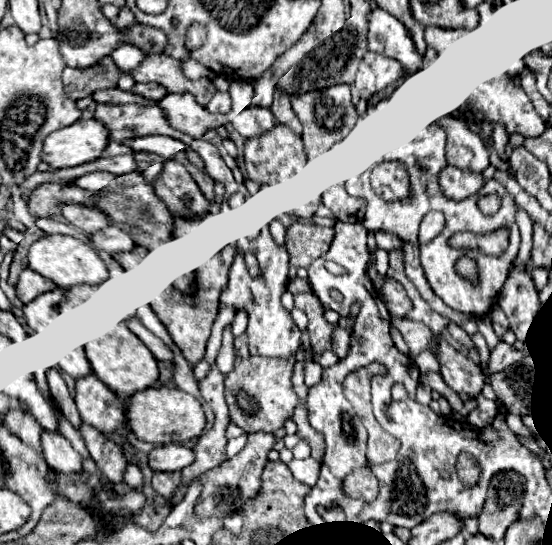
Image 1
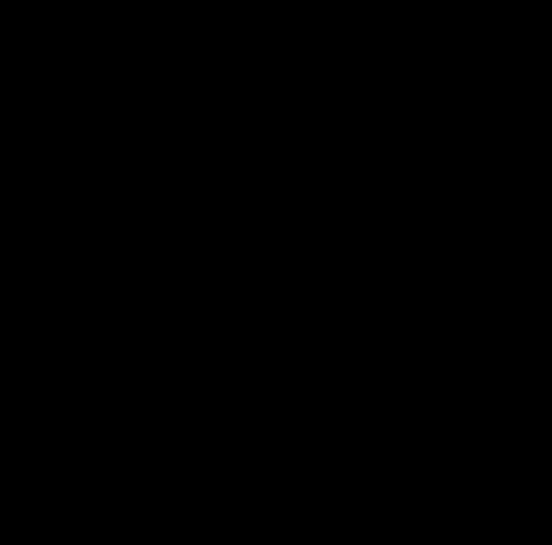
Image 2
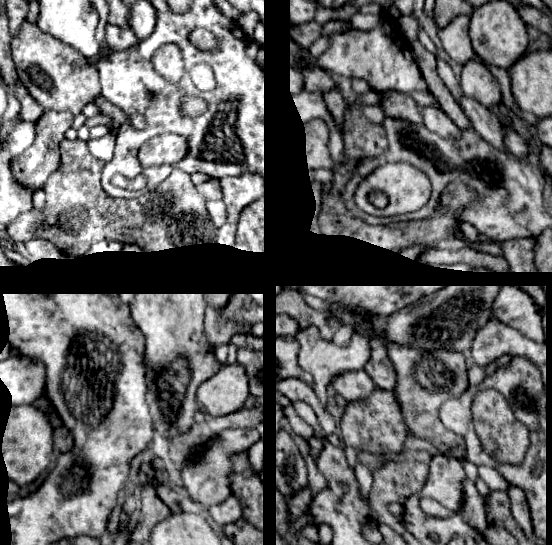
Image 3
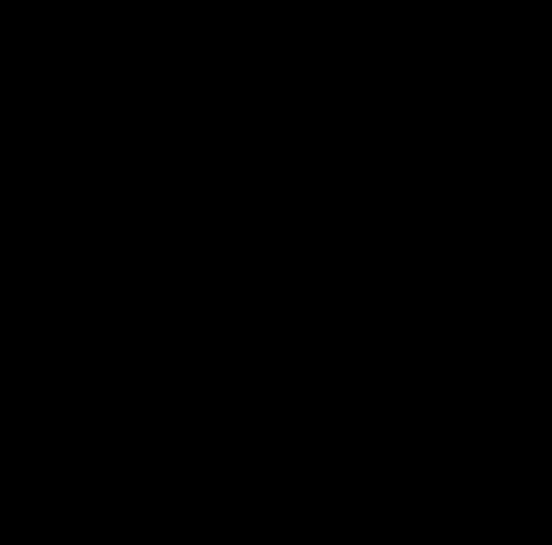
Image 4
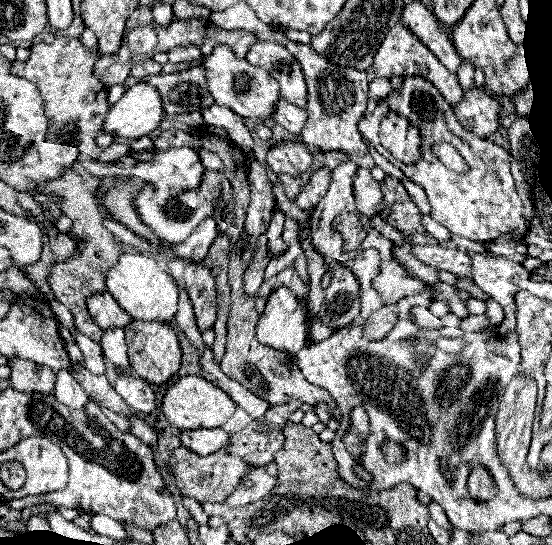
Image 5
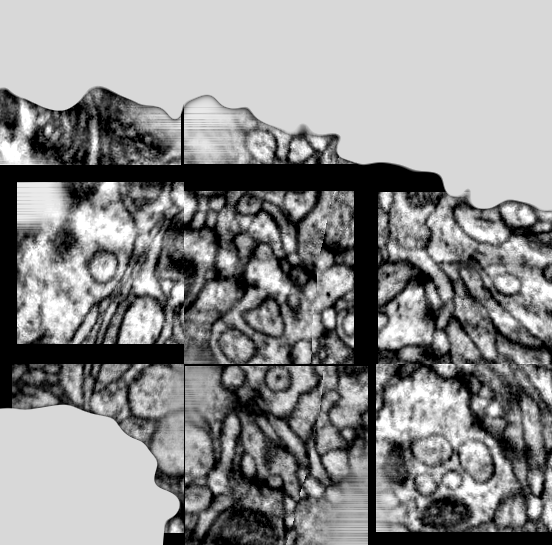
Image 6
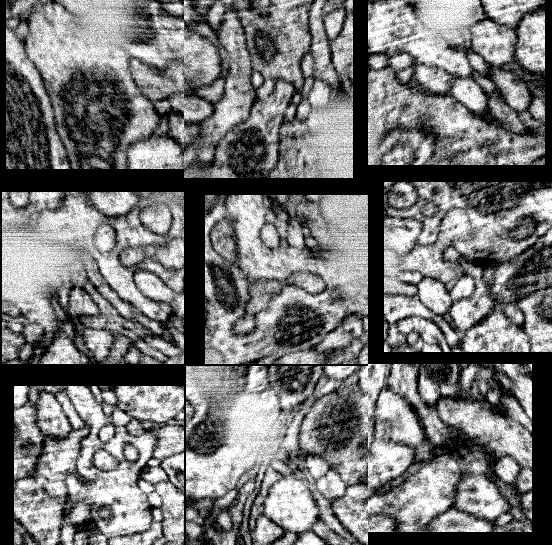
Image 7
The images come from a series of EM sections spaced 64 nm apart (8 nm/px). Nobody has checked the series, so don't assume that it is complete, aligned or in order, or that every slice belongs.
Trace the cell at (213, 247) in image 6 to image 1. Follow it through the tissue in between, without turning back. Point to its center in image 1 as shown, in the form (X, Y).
(123, 195)

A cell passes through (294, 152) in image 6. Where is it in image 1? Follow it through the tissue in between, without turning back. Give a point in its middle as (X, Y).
(219, 105)

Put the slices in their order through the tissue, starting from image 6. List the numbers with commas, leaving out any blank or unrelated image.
6, 7, 1, 3, 5

